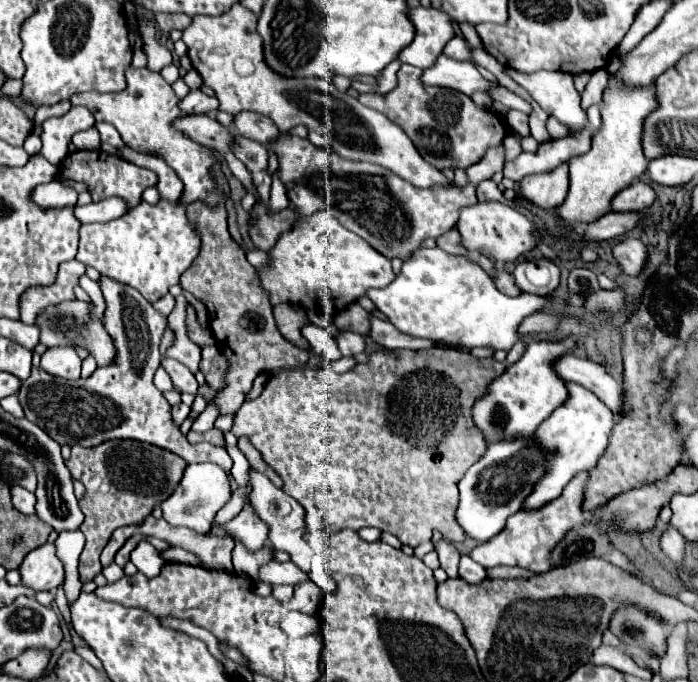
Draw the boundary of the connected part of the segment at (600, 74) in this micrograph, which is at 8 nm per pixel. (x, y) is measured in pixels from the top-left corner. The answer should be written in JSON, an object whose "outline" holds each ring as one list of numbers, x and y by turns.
{"outline":[[596,70,586,86,586,90,582,92,582,108,588,110,588,106,592,104,600,104,602,102,602,94,604,88,608,84,608,72,606,70]]}

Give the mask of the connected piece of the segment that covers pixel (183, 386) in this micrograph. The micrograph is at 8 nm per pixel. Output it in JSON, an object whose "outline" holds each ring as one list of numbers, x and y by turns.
{"outline":[[164,358,164,360,162,360,162,368,170,374,172,382,174,382,182,392,196,394,196,390,198,390,198,382,196,382,194,374,192,374,188,368,184,368,180,362,170,360,170,358]]}

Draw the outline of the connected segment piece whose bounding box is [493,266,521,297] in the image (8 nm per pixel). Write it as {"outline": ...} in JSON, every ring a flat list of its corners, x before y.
{"outline":[[495,266,494,270,496,270,496,278,494,278,493,281,498,290,511,297,521,294,521,290,517,287,515,280,510,273,504,270,499,270,498,272,497,266]]}

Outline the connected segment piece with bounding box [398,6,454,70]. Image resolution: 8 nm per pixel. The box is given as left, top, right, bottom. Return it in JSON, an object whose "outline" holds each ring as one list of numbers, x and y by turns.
{"outline":[[420,6,410,10,408,18,416,28,416,36,412,44,398,54,398,60,426,70,434,66,434,60,440,56,444,44,454,36,450,16,440,10]]}

